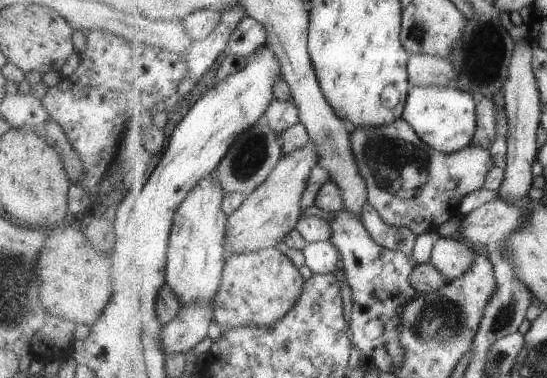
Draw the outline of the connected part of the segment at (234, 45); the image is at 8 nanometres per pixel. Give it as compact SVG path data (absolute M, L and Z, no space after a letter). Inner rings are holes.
M245 16L245 19L235 27L231 33L229 45L224 51L226 55L252 55L260 46L267 41L267 29L254 17Z

